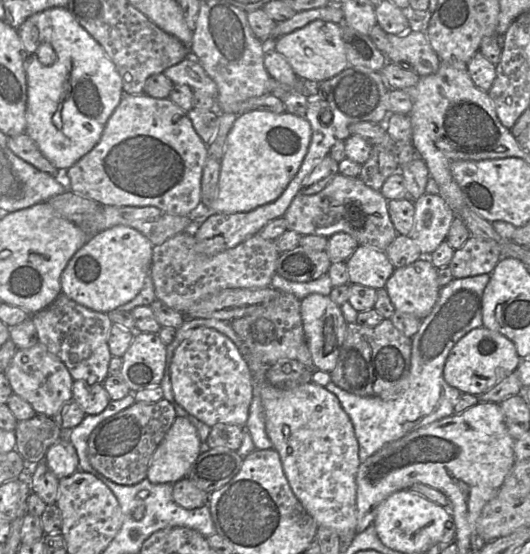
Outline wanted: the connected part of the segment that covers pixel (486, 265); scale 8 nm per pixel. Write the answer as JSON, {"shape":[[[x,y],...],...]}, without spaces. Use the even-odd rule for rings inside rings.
{"shape":[[[471,235],[466,243],[455,250],[448,265],[454,278],[466,278],[491,274],[501,259],[501,253],[493,243]]]}

